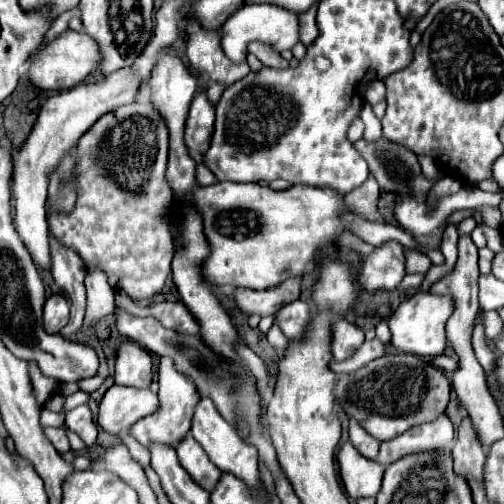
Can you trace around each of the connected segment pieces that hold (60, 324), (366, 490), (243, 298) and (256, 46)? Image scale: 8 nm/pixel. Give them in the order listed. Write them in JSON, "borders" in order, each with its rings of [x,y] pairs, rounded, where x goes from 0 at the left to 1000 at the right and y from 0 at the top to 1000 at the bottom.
{"borders":[[[[103,583],[87,603],[87,655],[115,663],[135,639],[139,603],[127,583]]],[[[683,877],[671,893],[671,929],[679,960],[694,988],[722,988],[722,984],[746,984],[754,972],[762,925],[746,913],[726,913],[710,901],[710,893]]],[[[571,552],[536,575],[480,575],[464,579],[464,595],[472,611],[488,623],[544,627],[560,603],[595,591],[595,552]]],[[[500,83],[496,87],[496,107],[504,107],[524,131],[532,135],[552,135],[552,139],[563,139],[571,135],[571,119],[563,119],[552,103],[544,103],[536,91],[528,87],[516,87],[516,83]]]]}

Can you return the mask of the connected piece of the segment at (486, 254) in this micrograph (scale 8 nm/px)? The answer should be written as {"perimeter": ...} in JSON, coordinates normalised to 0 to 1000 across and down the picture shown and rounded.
{"perimeter":[[[952,492],[952,512],[948,512],[952,544],[972,544],[976,540],[976,516],[980,516],[980,500],[968,496],[968,492]]]}

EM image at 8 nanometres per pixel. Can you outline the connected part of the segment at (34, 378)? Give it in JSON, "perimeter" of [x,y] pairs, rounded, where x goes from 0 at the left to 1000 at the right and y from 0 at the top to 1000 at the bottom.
{"perimeter":[[[56,718],[56,738],[60,738],[60,758],[63,758],[63,774],[67,774],[67,790],[79,806],[87,806],[87,798],[99,790],[99,782],[107,786],[107,778],[115,774],[115,754],[111,750],[99,750],[99,746],[87,746],[71,718]]]}

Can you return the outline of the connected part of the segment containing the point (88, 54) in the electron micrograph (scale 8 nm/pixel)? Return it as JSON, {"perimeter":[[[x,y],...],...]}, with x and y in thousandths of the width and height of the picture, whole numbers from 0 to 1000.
{"perimeter":[[[131,60],[79,99],[67,99],[67,107],[60,107],[56,159],[79,179],[135,179],[159,167],[194,131],[194,119],[194,87],[175,67]]]}

